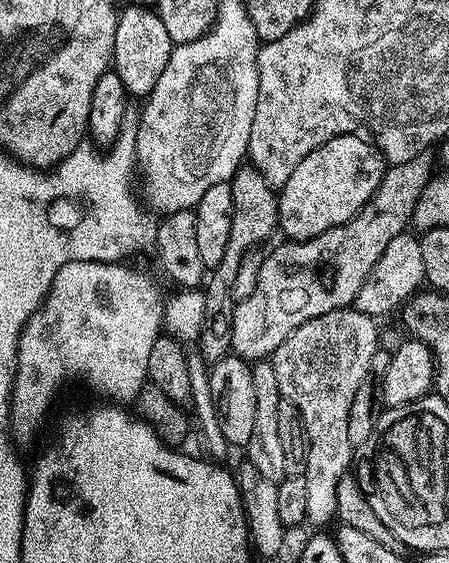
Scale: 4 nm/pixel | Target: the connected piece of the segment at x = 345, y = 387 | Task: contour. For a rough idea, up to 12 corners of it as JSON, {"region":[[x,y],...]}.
{"region":[[356,307],[271,354],[297,408],[307,521],[337,515],[355,447],[349,412],[377,353]]}

